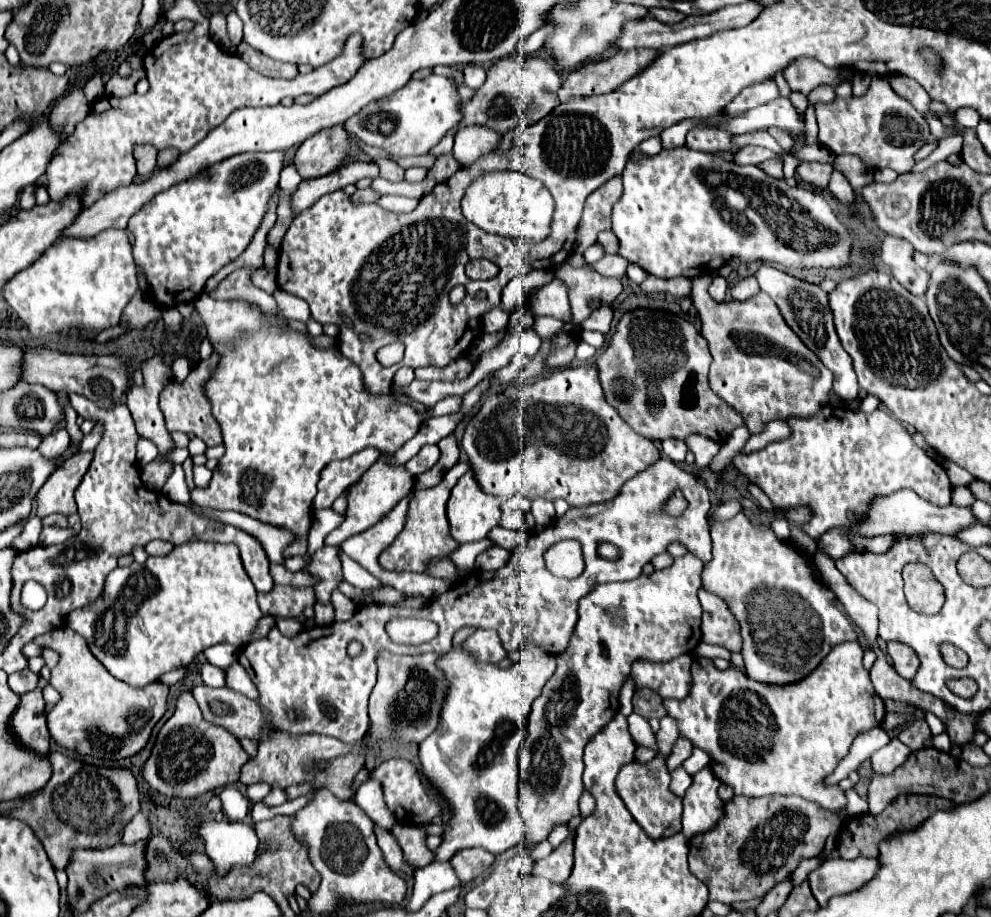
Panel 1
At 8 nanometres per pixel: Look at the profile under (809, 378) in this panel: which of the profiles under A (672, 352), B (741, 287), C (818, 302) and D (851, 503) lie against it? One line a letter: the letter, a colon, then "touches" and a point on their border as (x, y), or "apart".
A: touches (715, 391)
B: touches (744, 300)
C: touches (799, 337)
D: touches (810, 416)

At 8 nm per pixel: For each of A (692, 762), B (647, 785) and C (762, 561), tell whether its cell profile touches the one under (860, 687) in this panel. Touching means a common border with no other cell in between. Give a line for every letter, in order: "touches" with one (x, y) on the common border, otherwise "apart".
A: touches (704, 753)
B: touches (676, 724)
C: touches (802, 678)

